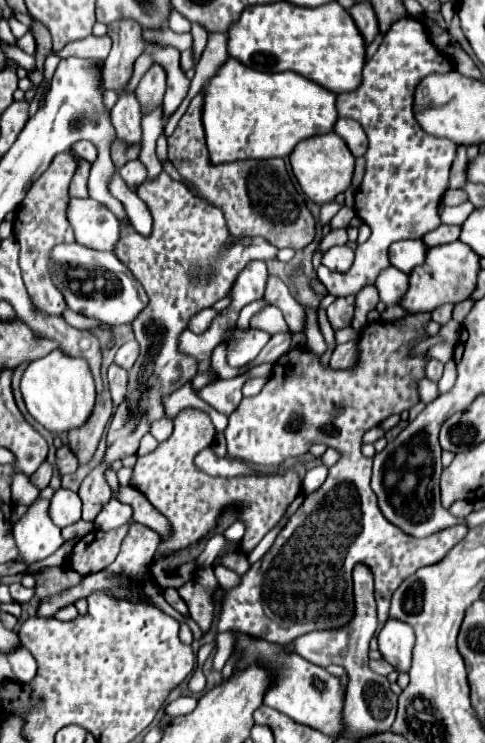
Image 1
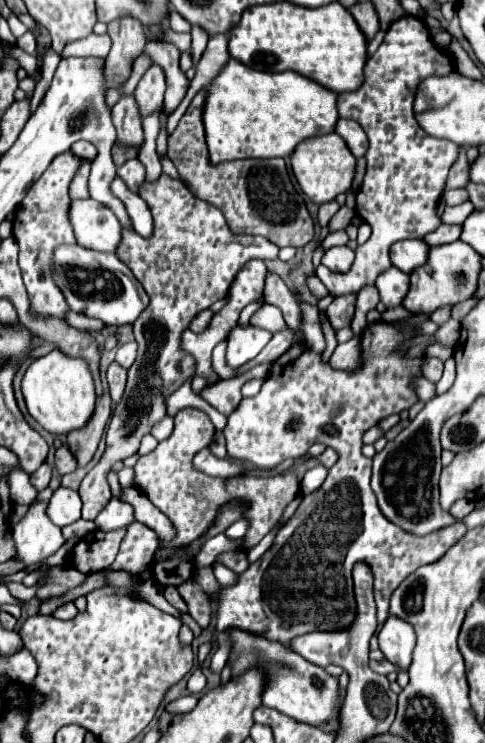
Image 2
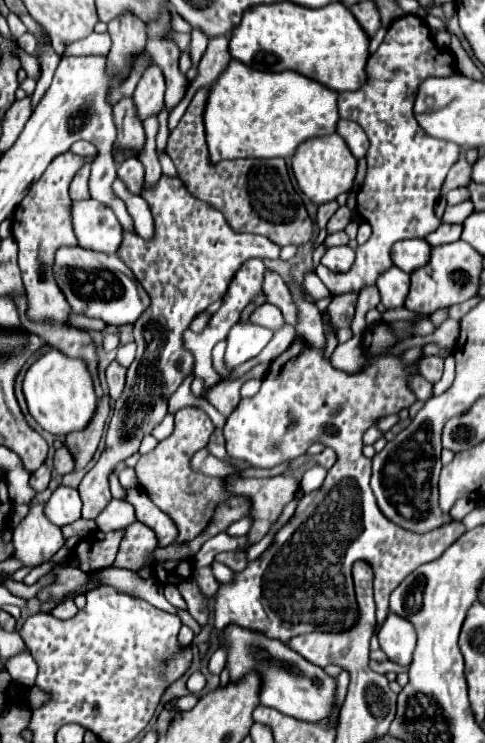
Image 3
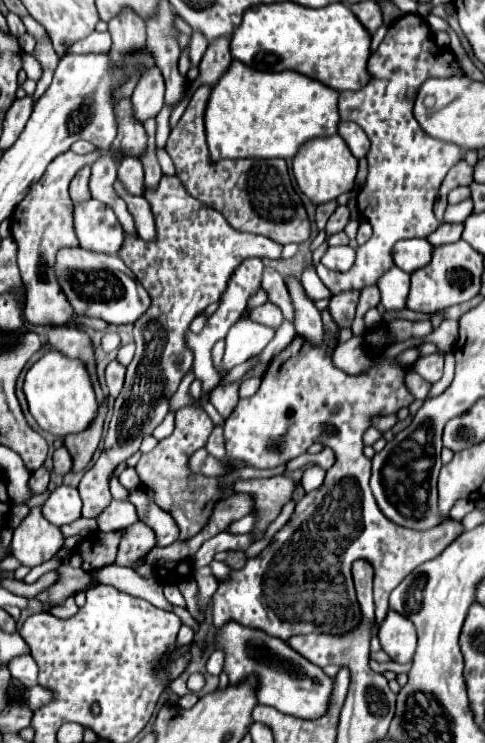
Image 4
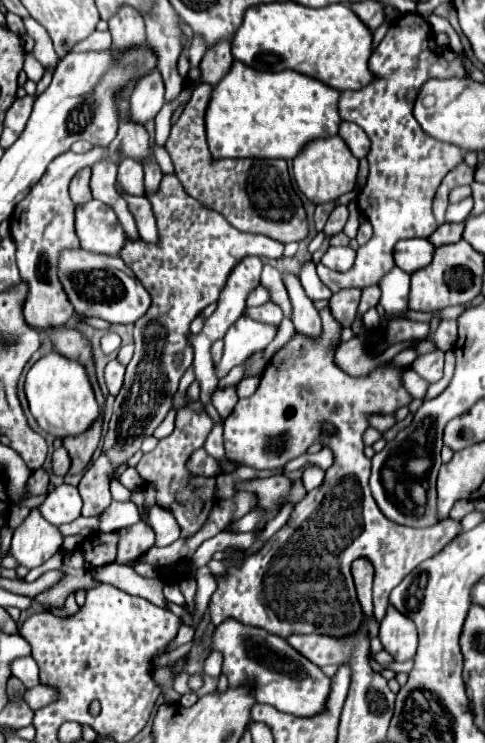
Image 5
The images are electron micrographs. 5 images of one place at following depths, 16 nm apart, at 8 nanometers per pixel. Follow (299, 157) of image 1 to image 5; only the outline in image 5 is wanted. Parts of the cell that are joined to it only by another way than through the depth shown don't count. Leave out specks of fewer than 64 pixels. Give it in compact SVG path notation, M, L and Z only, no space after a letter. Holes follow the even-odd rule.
M340 136L328 140L314 140L312 146L304 146L304 152L294 160L292 172L300 192L314 204L334 202L342 194L352 192L358 176L358 158L348 150L346 142Z

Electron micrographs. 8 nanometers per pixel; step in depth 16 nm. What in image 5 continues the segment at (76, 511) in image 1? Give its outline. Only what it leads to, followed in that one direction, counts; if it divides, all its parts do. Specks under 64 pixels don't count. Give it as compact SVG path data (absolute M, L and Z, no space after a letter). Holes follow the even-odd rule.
M62 482L46 496L46 500L38 506L38 510L54 526L72 522L80 516L80 510L82 510L80 492L76 486Z

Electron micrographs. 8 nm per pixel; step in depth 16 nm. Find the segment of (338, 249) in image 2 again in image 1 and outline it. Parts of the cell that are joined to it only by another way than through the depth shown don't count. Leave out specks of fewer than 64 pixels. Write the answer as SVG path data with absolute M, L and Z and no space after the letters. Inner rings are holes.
M334 246L322 258L322 264L336 272L348 272L352 262L354 262L354 250L350 246Z

